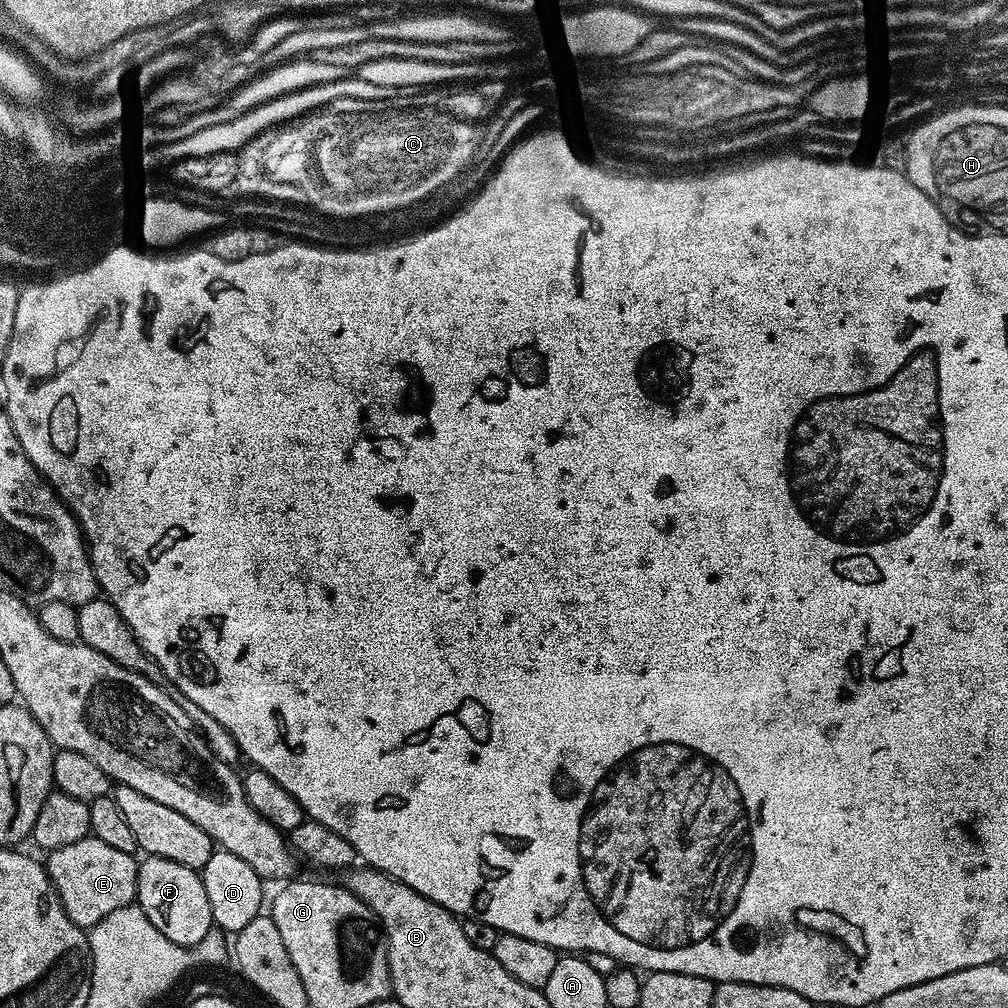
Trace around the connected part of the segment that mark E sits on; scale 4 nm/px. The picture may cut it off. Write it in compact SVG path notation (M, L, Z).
M89 834L78 842L70 842L70 846L47 853L46 867L70 922L82 929L90 930L102 922L106 914L114 914L114 910L122 910L136 899L137 857L131 852L114 850L114 846L102 842L97 836Z

